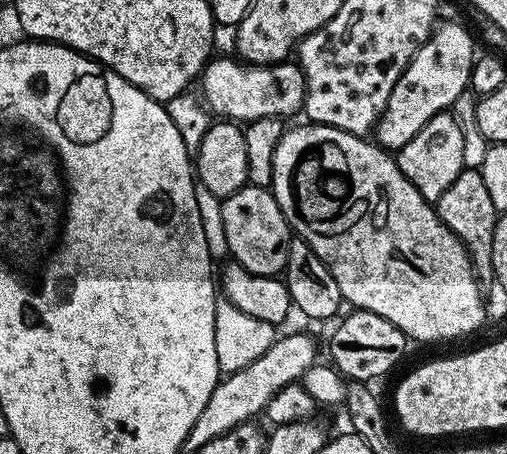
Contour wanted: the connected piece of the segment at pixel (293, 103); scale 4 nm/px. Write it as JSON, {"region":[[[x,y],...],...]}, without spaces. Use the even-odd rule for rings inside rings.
{"region":[[[213,57],[202,71],[205,98],[203,101],[210,107],[213,115],[221,114],[224,117],[221,119],[247,124],[256,122],[259,118],[284,120],[287,119],[287,114],[303,107],[304,72],[299,65],[253,66],[241,64],[235,57],[232,58]]]}

